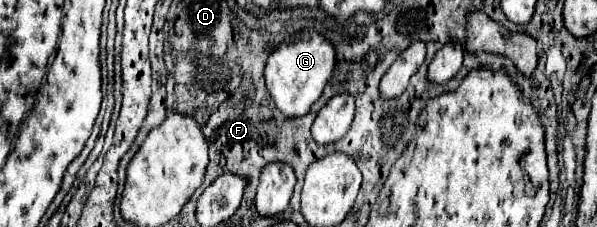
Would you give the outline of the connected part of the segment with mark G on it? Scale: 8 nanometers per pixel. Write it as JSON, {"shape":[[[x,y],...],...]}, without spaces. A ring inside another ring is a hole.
{"shape":[[[304,31],[304,35],[294,35],[290,45],[280,45],[266,61],[264,79],[266,79],[266,91],[276,105],[276,109],[286,119],[300,119],[308,115],[310,107],[318,101],[322,95],[332,69],[334,69],[334,47],[320,37],[316,31]]]}

